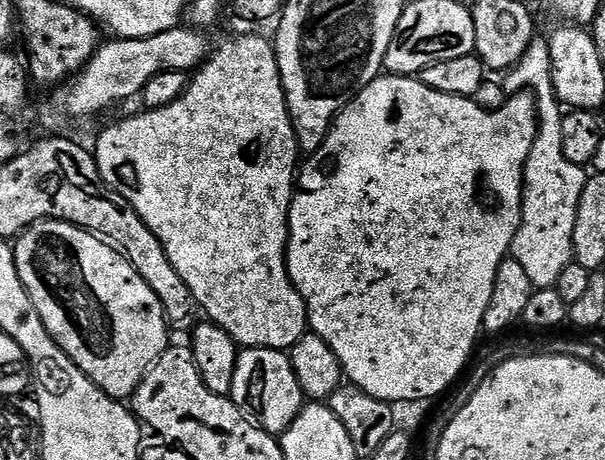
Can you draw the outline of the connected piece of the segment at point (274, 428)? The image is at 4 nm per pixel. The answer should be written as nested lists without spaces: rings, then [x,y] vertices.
[[[241,349],[236,355],[236,371],[230,397],[245,412],[256,409],[255,417],[259,426],[273,436],[286,433],[306,405],[298,376],[294,376],[291,357],[282,350]]]

